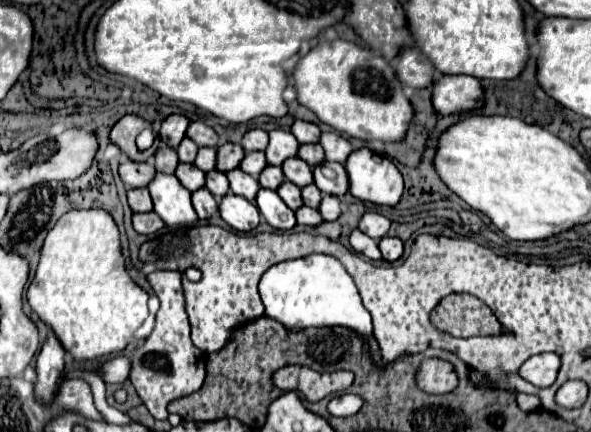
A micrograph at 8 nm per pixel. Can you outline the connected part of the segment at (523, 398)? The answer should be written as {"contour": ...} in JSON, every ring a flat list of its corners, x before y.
{"contour":[[523,393,517,395,517,403,519,403,519,407,521,407,523,411,535,411,535,409,539,409,539,405,541,405,537,397,533,397,533,395,523,395]]}

